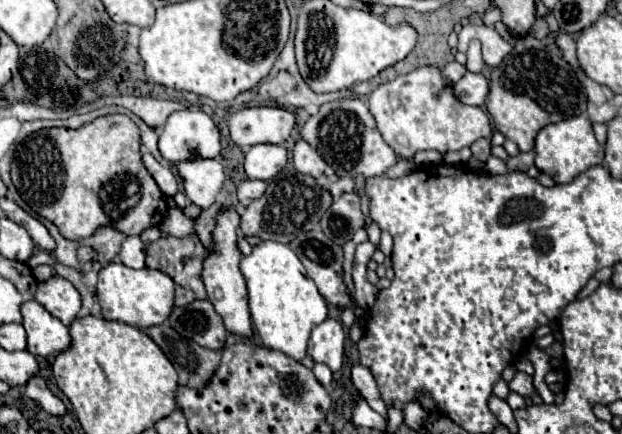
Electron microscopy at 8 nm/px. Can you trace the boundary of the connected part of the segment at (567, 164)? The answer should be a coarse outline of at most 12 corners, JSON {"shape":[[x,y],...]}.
{"shape":[[588,118],[548,124],[536,168],[556,184],[604,160]]}

